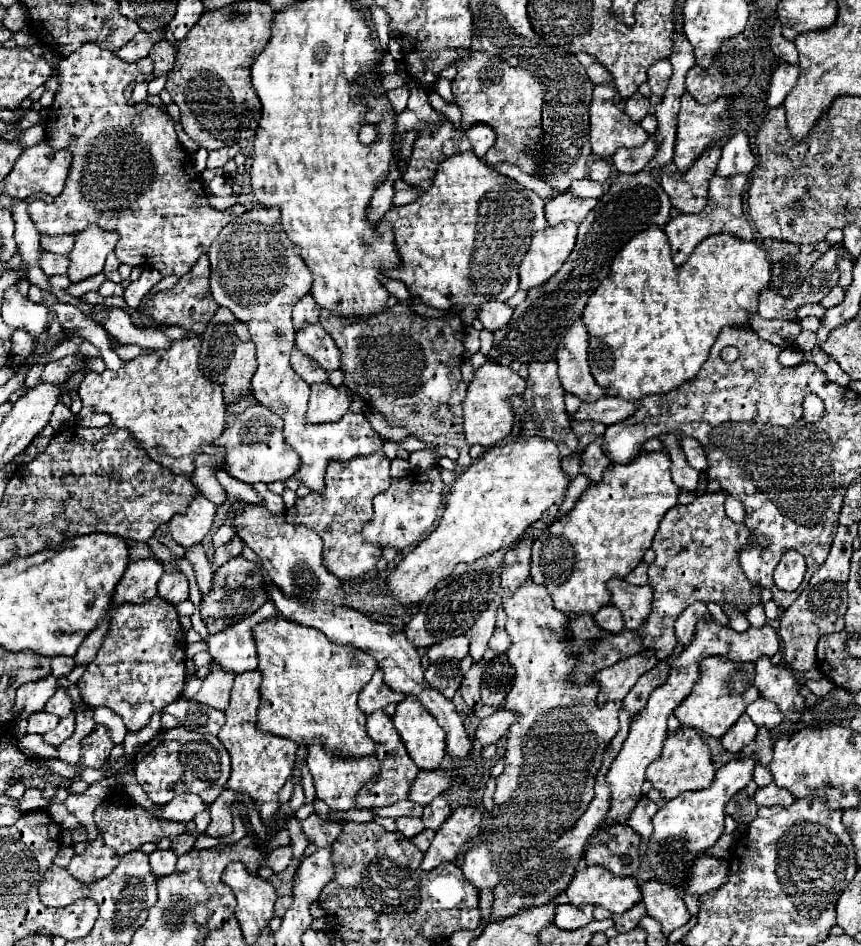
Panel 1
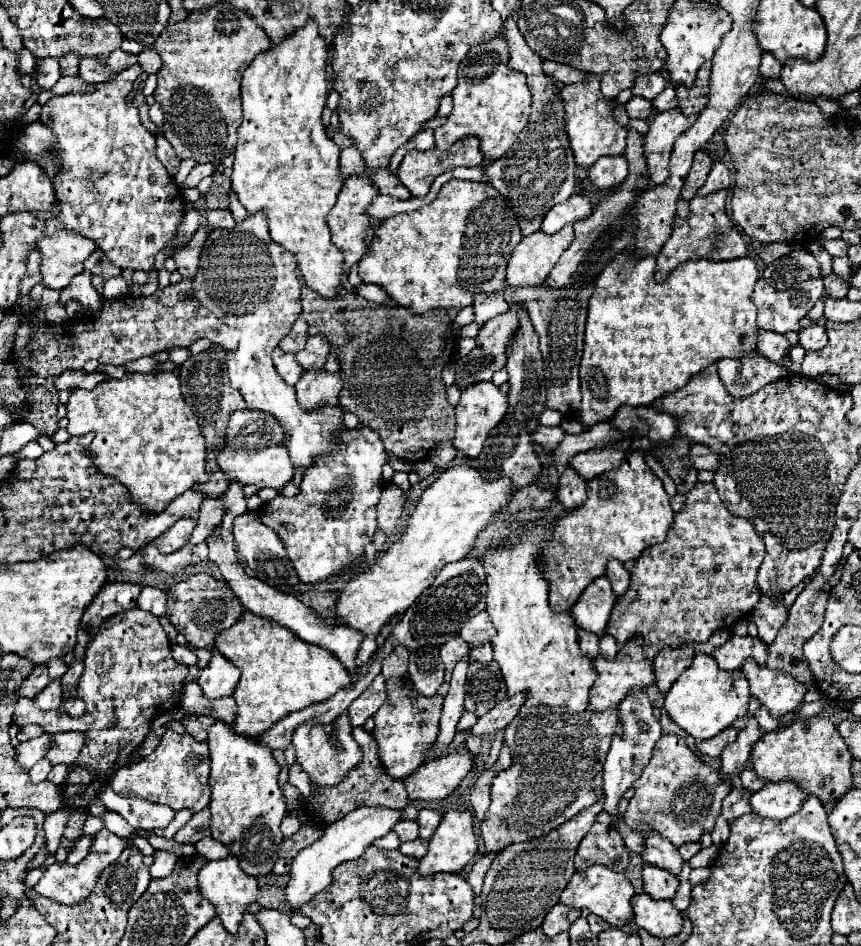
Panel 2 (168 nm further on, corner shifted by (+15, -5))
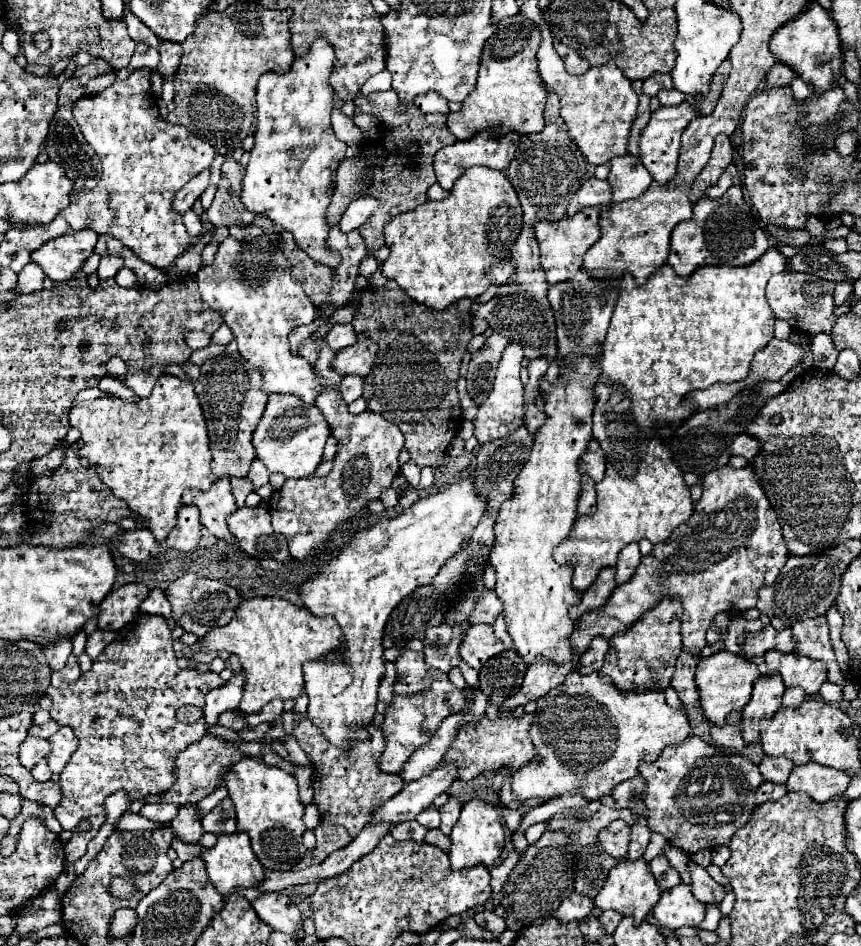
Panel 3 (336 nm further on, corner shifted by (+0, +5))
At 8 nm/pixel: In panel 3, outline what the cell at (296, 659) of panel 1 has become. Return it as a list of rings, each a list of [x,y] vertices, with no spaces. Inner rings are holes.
[[[255,597],[241,601],[233,619],[225,627],[211,629],[205,637],[201,637],[191,647],[189,657],[193,657],[197,651],[227,651],[237,655],[245,673],[239,709],[243,713],[257,713],[275,697],[295,699],[303,691],[301,665],[307,659],[319,659],[341,645],[343,635],[333,617],[315,617],[307,609],[297,607],[287,599]]]

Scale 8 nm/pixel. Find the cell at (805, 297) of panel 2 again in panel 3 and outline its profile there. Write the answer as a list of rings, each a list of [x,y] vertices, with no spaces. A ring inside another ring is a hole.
[[[785,271],[781,275],[773,275],[767,283],[767,303],[777,319],[783,319],[791,325],[793,331],[817,335],[817,333],[831,333],[837,317],[835,317],[835,301],[833,301],[835,283],[813,279],[805,281],[805,273]]]

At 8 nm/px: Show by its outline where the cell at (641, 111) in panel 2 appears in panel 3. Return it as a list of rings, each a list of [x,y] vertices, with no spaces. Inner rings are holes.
[[[661,89],[661,91],[657,93],[657,97],[659,97],[661,105],[681,105],[681,103],[685,101],[685,95],[679,93],[679,91],[675,91],[675,89],[671,89],[671,91]]]

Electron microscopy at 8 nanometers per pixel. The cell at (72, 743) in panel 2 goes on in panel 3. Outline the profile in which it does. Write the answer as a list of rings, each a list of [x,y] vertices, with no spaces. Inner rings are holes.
[[[61,727],[51,739],[51,751],[47,755],[47,763],[51,767],[53,773],[61,773],[63,771],[63,765],[67,765],[71,753],[75,751],[75,735],[71,733],[71,727]]]

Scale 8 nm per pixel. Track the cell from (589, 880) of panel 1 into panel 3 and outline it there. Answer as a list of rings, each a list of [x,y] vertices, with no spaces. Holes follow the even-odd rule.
[[[619,859],[615,869],[611,869],[605,887],[599,891],[599,895],[595,897],[595,907],[599,907],[602,911],[615,910],[623,917],[634,917],[635,923],[641,923],[645,919],[645,915],[655,907],[655,901],[659,901],[661,897],[661,889],[653,879],[653,873],[649,871],[649,865],[645,859],[639,861],[623,861]]]

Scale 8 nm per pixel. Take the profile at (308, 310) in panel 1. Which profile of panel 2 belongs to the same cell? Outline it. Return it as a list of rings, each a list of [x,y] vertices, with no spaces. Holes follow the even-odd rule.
[[[300,313],[298,319],[294,321],[292,329],[280,339],[280,349],[286,351],[286,353],[296,353],[296,351],[302,351],[304,349],[304,343],[308,339],[308,325],[304,321],[304,315]]]

